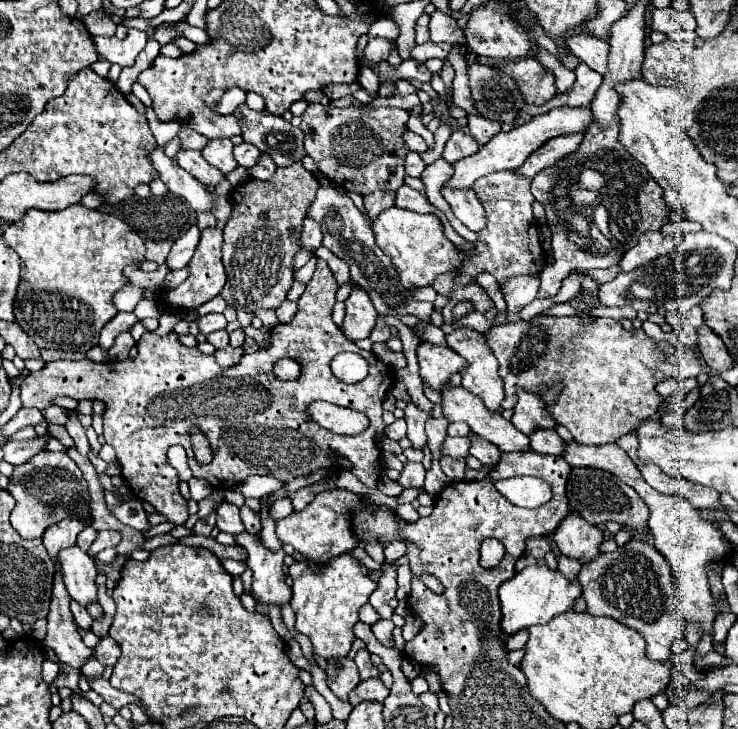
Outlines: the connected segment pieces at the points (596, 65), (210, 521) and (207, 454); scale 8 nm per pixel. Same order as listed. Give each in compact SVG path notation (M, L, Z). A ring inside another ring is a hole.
M576 34L576 36L566 38L566 46L576 58L586 62L592 70L596 70L600 74L606 74L608 52L610 52L610 46L608 46L606 40L594 38L590 34Z
M210 512L206 518L200 518L200 520L196 522L196 526L192 528L192 532L194 532L194 534L200 534L200 536L210 536L214 524L216 524L216 512Z
M190 430L190 434L192 434L192 444L194 444L194 454L196 454L196 460L200 462L200 464L206 464L206 462L210 462L212 460L212 450L210 450L210 444L208 444L208 440L204 438L204 434L200 432L200 430Z

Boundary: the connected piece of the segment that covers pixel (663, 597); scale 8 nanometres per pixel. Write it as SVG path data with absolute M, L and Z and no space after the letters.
M630 540L610 554L600 554L592 564L582 566L578 582L586 610L592 616L610 616L620 624L636 630L646 640L646 654L656 662L670 662L672 644L684 636L684 620L674 616L678 608L678 590L672 566L648 542Z

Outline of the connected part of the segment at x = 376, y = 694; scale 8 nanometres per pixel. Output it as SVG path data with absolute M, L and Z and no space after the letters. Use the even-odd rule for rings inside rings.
M372 678L372 680L364 680L360 682L352 692L348 702L352 706L358 706L360 702L384 702L384 698L388 696L388 688L382 684L380 678Z

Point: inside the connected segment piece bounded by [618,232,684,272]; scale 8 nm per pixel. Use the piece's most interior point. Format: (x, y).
(652, 245)

